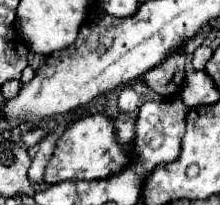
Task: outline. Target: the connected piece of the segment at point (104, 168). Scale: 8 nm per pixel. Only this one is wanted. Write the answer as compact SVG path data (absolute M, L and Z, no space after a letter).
M91 115L91 117L77 119L67 127L69 129L65 129L63 135L57 139L53 157L45 167L45 175L43 175L45 183L59 183L67 179L83 179L83 181L105 179L127 167L129 159L125 157L123 147L117 145L113 137L113 121L109 117Z

